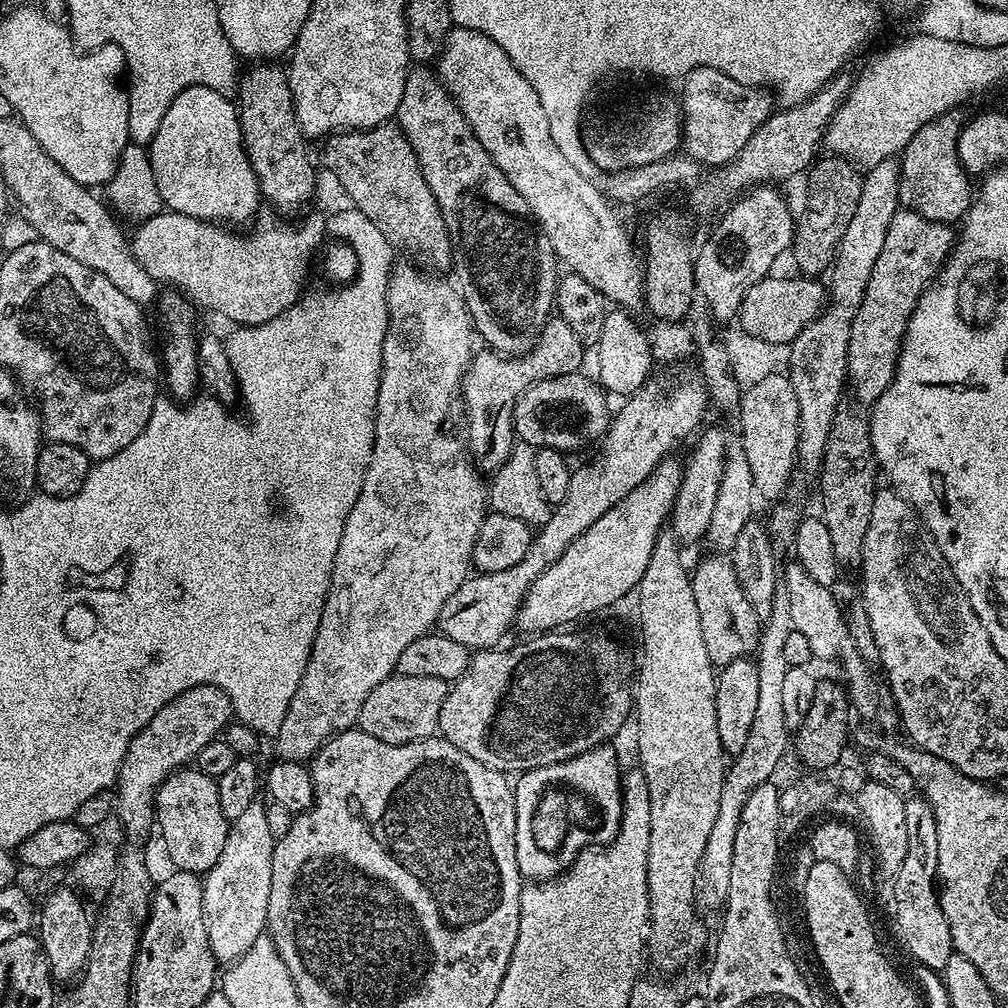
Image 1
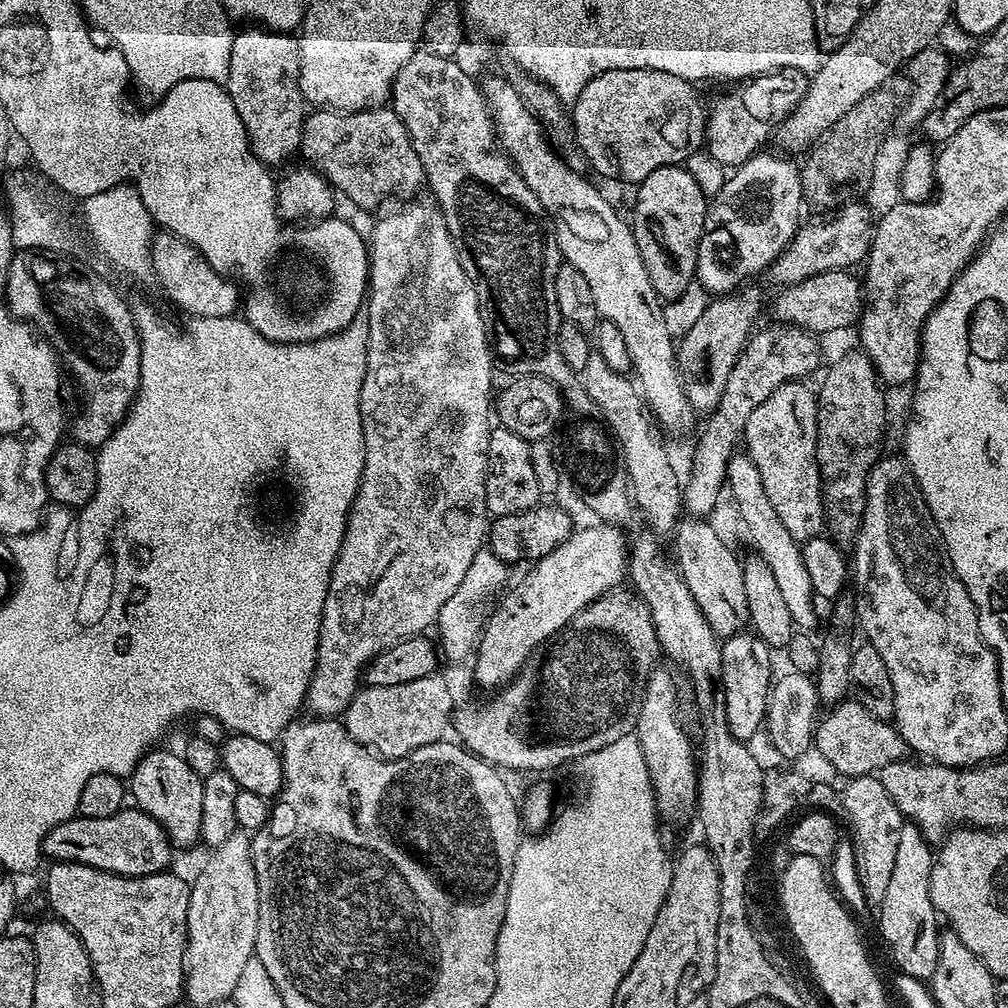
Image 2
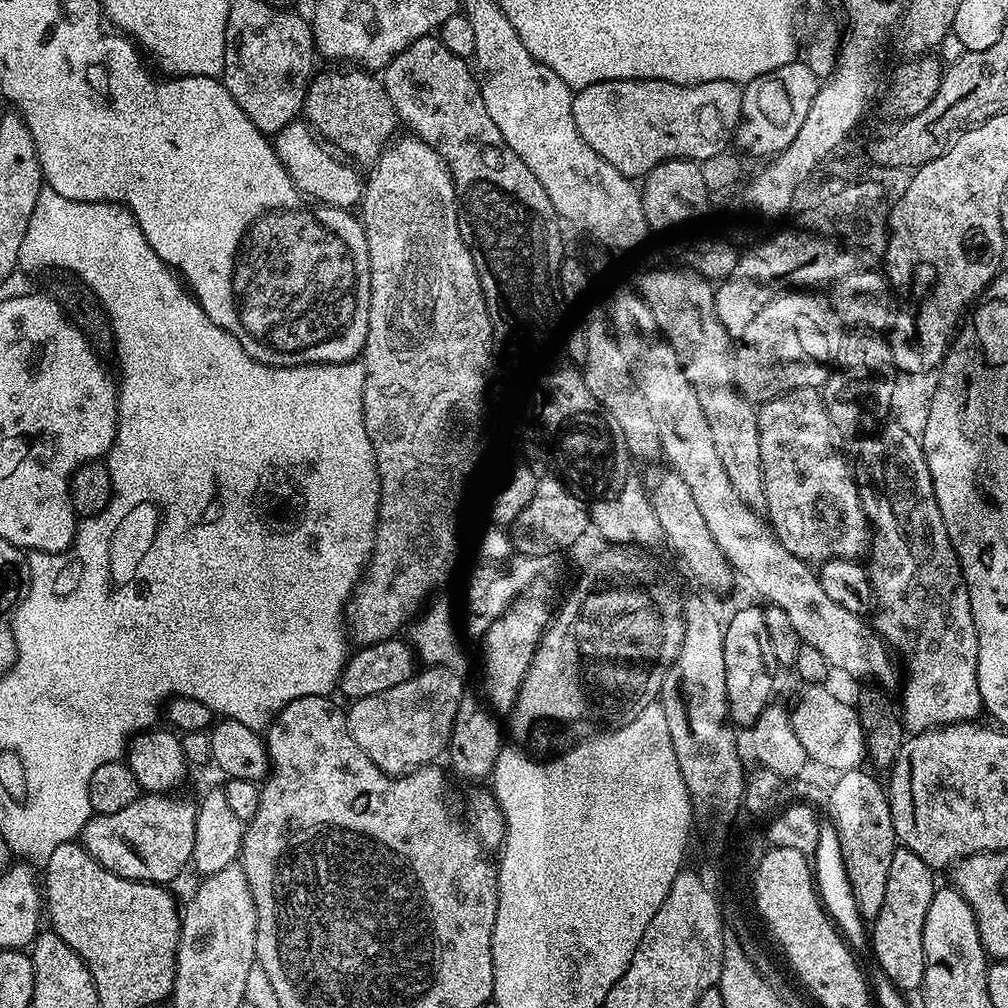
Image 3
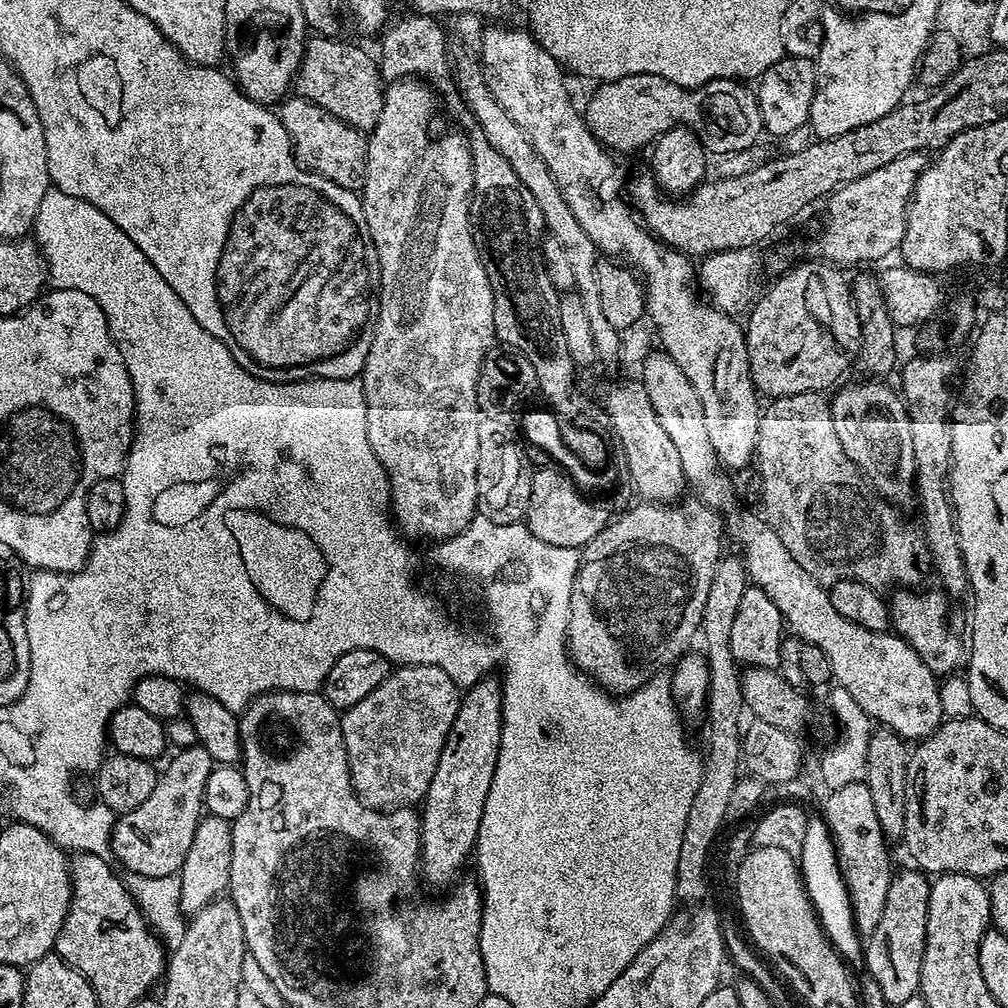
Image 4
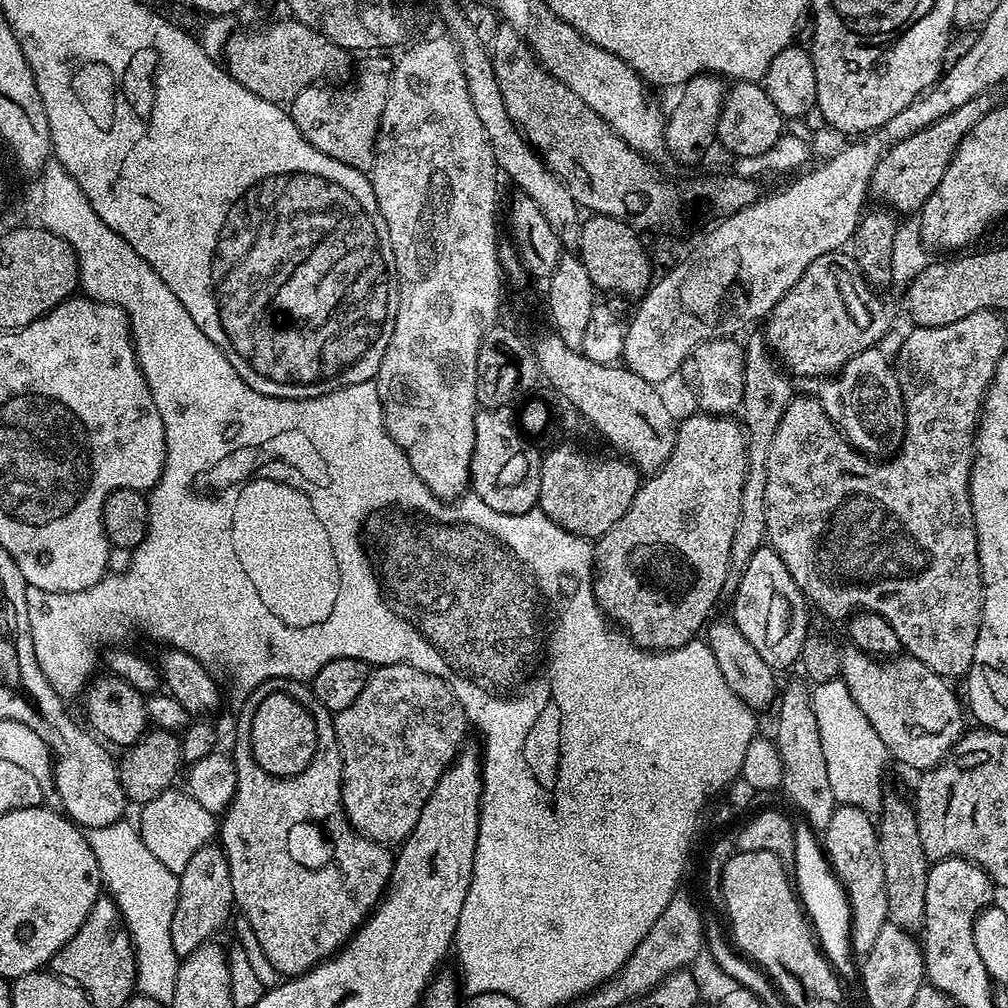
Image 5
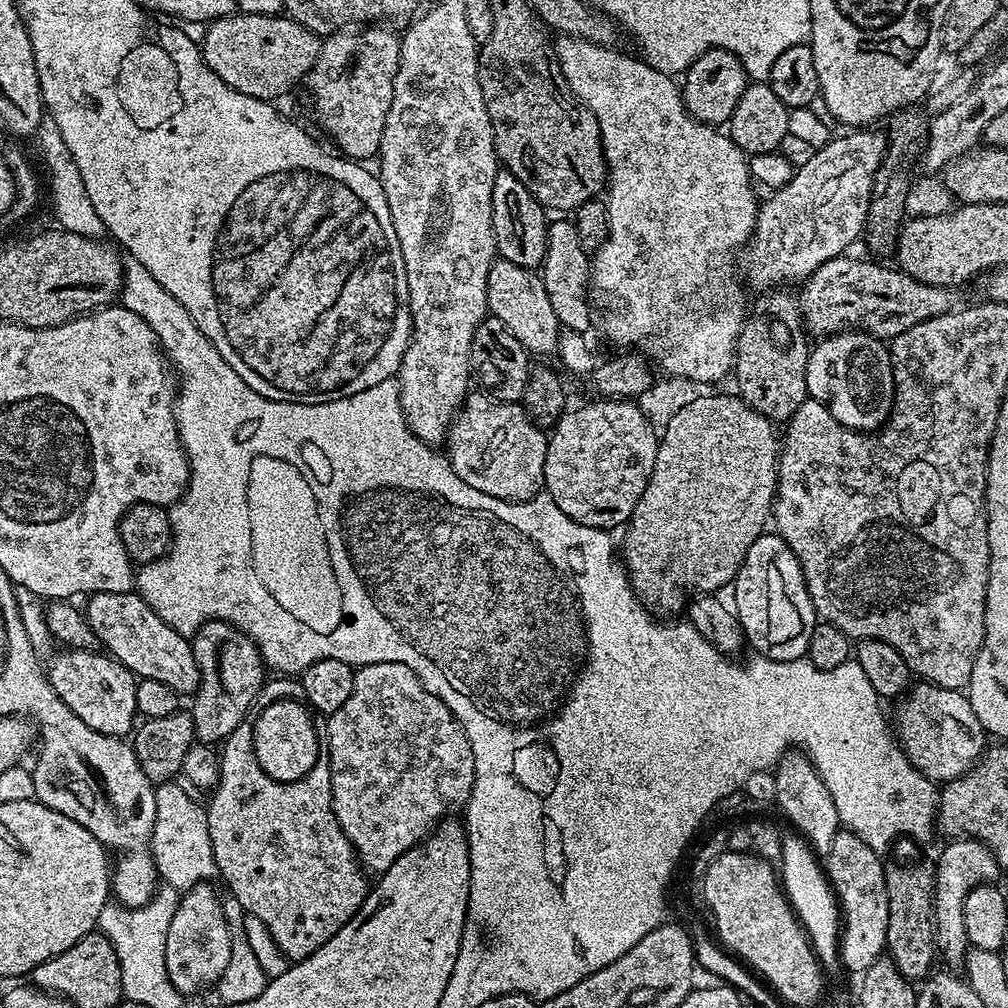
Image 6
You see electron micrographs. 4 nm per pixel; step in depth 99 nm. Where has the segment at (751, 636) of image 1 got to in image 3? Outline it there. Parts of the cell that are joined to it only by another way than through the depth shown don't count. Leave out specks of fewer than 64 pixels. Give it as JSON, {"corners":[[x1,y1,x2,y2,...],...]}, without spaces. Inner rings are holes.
{"corners":[[668,466,652,468,646,474,648,501,654,506,656,523,663,530,667,543,672,543,673,550,688,567,689,574,694,579,700,580,702,587,709,588,712,592,720,592,723,588,730,587,732,580,734,581,732,567,728,565,727,558,722,554,713,535,707,530,706,521,702,518,689,487]]}

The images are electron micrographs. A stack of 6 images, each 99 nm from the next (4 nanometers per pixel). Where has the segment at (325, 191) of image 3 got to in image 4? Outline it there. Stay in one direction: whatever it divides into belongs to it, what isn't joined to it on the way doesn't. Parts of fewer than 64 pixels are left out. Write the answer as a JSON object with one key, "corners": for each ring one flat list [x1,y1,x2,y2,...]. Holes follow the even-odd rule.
{"corners":[[289,95,279,105,278,115,286,134,292,143,297,161,310,172,317,172,343,188,363,189,366,182,366,162,368,161,368,141,361,129,342,122,312,100,303,96]]}

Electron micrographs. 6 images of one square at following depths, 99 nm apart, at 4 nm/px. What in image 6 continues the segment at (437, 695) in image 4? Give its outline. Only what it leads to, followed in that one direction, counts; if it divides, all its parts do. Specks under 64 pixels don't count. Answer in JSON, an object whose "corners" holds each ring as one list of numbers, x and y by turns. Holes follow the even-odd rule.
{"corners":[[378,662,377,664,361,664,355,669,354,688,350,690,350,698,338,706,338,710,327,717,328,725,328,765,330,766,330,790,332,791,332,809,336,815,338,826,346,838,352,843,357,857,369,873,379,874,384,872,406,850,417,847,424,837,436,827,438,821,445,815,447,808,459,809,467,805,472,797,472,787,476,771,474,770,474,750,470,750,470,738,466,738,466,730,457,722,456,716,435,696,402,662]]}

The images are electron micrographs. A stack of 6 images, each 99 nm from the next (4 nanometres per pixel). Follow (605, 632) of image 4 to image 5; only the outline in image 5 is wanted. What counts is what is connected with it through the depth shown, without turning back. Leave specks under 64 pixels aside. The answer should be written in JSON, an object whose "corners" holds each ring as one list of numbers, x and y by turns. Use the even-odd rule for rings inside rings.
{"corners":[[711,414,699,415,688,416,684,421,682,419,679,421,676,430,676,445,670,458,666,458,664,465,641,483,640,488,634,494,634,502,630,502,623,518,614,522,614,526,610,526,610,530,606,530,606,534,599,536,594,544,592,593,596,599,596,605,609,621,615,622,627,632,628,639,632,643,639,648,648,649,649,652,664,652,668,648,677,648,697,639,702,629,709,623,713,615,711,614,712,607,715,606,716,599,723,594,724,582,728,576,730,577,730,548,734,546,734,530,738,526,738,506,742,502,742,482,748,473,748,442,745,429,737,421,737,425,732,421,735,419]]}

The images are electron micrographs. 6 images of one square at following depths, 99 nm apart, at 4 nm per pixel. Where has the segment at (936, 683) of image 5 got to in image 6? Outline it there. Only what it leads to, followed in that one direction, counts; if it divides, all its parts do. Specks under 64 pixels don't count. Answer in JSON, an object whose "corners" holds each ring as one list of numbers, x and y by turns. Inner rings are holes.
{"corners":[[916,682,896,706,894,735,908,755,909,762,929,780,957,780,959,776,969,772,984,753,985,730,978,722,978,714,974,714,963,691,927,682]]}

